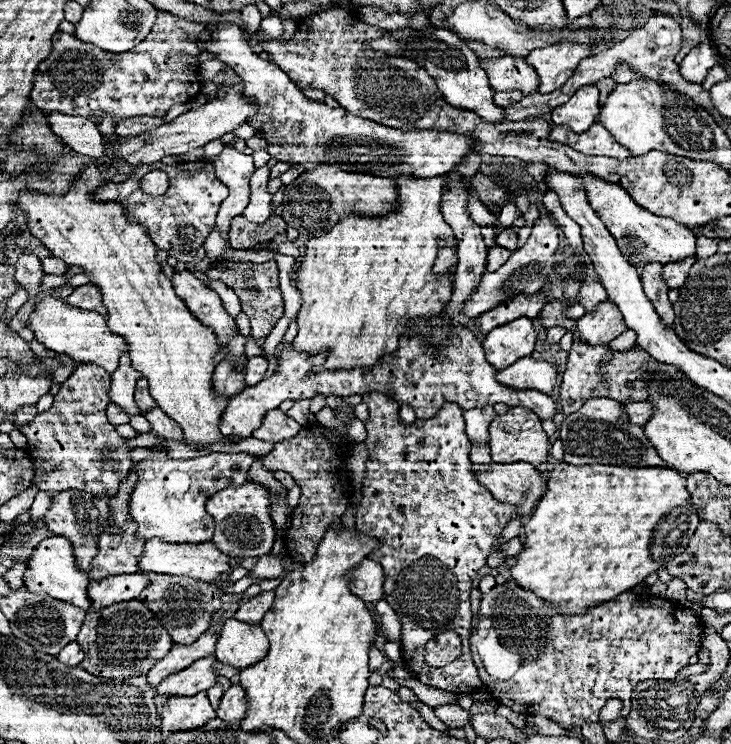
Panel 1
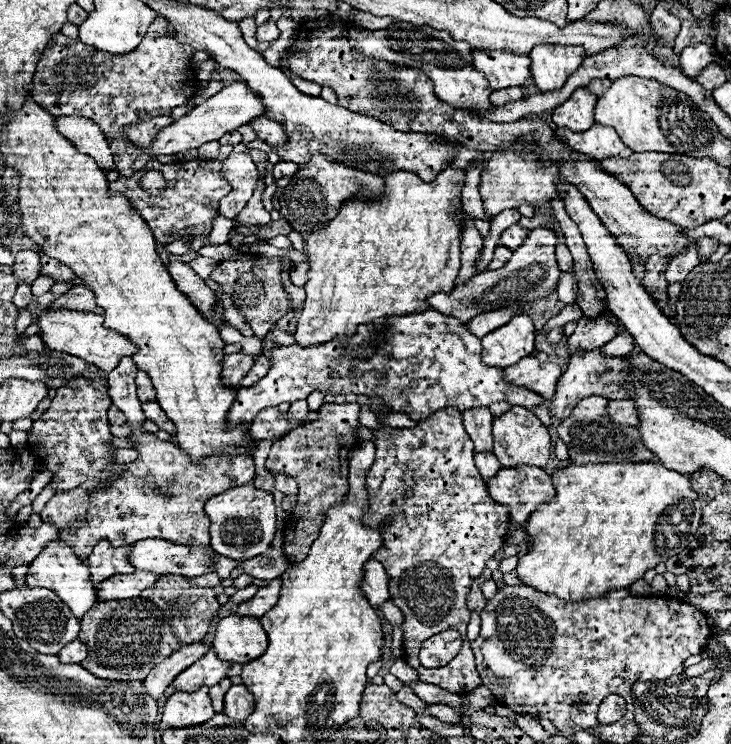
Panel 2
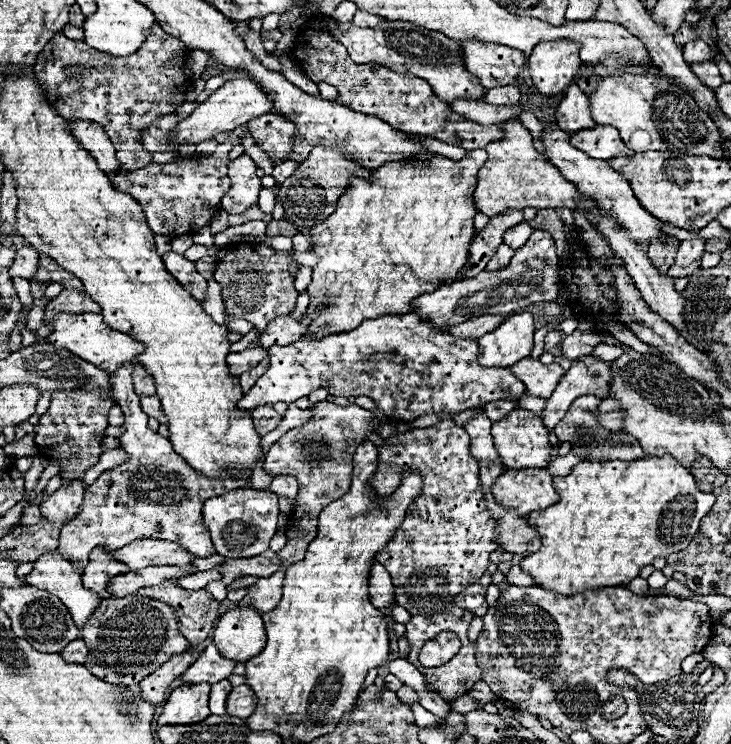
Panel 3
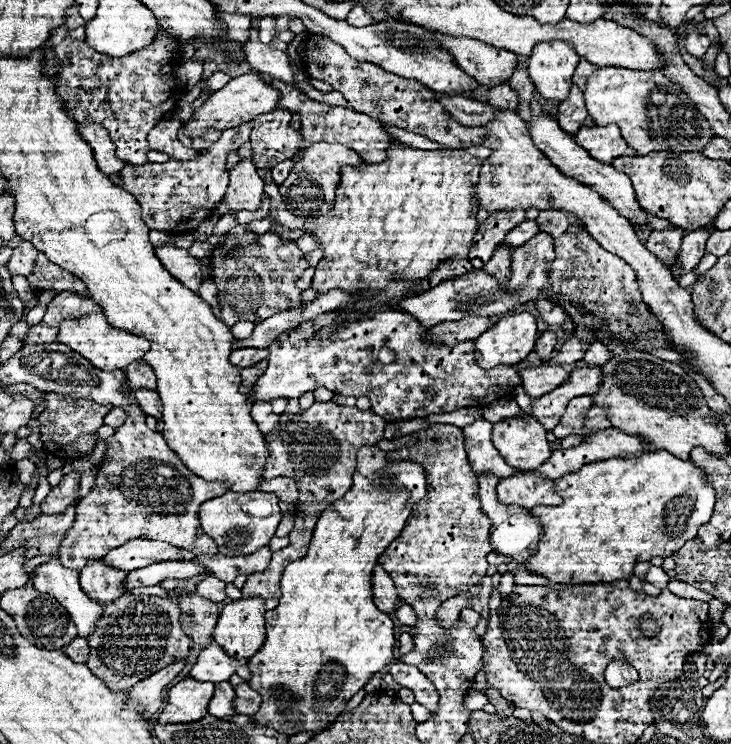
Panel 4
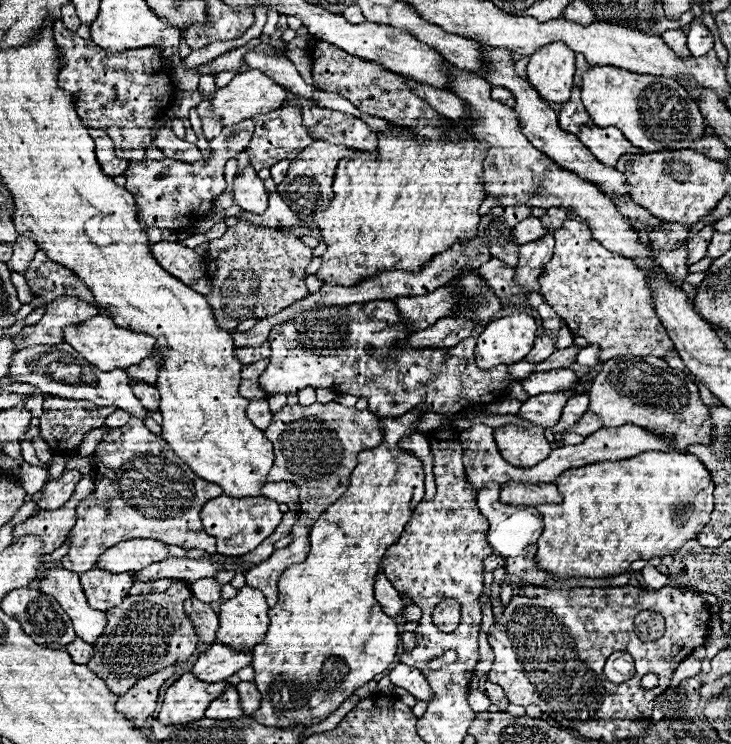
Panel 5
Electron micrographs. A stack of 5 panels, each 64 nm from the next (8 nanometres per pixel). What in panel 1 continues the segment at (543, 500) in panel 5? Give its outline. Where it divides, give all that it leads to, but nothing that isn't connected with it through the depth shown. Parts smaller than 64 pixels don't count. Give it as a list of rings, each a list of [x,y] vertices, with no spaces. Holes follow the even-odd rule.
[[[514,462],[514,464],[474,464],[472,466],[476,480],[498,500],[498,502],[506,502],[506,504],[518,504],[518,518],[515,518],[508,524],[498,536],[496,544],[494,544],[494,552],[488,556],[488,566],[490,568],[498,568],[504,562],[504,554],[500,552],[500,546],[506,544],[509,540],[523,534],[523,518],[532,510],[534,502],[540,500],[546,492],[546,482],[542,480],[540,472],[532,466],[532,464],[524,464],[524,462]]]

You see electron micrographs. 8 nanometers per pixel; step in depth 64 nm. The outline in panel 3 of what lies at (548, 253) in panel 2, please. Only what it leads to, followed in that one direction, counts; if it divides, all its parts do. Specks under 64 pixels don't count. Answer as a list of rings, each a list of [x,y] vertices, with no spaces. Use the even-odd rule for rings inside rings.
[[[534,230],[528,242],[518,248],[510,264],[502,270],[480,272],[474,278],[458,280],[452,286],[440,286],[432,294],[412,300],[414,312],[436,322],[436,326],[452,326],[480,314],[510,314],[536,302],[552,302],[558,296],[558,262],[554,252],[554,238],[544,230]]]

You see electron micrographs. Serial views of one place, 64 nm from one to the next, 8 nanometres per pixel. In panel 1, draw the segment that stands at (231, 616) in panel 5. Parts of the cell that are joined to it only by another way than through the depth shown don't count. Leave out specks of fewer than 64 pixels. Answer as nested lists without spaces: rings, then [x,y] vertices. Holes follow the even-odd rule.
[[[230,618],[220,630],[220,638],[216,644],[216,660],[220,664],[244,670],[264,660],[264,656],[268,654],[268,646],[268,638],[260,630],[260,626]]]

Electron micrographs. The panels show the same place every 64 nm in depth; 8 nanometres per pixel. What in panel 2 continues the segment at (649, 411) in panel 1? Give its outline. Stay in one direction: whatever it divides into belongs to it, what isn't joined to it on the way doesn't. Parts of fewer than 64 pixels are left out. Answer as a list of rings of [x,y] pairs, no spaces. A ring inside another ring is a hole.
[[[632,400],[610,402],[610,414],[612,414],[612,422],[616,422],[616,424],[638,426],[638,422],[640,422],[640,412]]]

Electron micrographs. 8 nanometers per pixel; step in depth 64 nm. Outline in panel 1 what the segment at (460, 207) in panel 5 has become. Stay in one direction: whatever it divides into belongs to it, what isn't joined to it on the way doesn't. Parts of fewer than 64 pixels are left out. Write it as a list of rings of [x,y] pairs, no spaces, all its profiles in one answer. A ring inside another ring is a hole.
[[[434,176],[428,180],[398,178],[398,194],[402,206],[384,218],[364,218],[348,214],[332,228],[332,232],[310,238],[304,250],[304,262],[298,272],[296,288],[302,294],[302,306],[296,316],[298,336],[292,340],[292,348],[304,354],[326,352],[326,362],[312,372],[324,370],[356,370],[378,364],[384,354],[394,354],[402,336],[410,334],[414,318],[440,316],[446,302],[452,296],[448,278],[438,280],[432,274],[432,266],[438,252],[438,238],[446,244],[456,244],[452,228],[440,214],[440,198],[446,176]]]

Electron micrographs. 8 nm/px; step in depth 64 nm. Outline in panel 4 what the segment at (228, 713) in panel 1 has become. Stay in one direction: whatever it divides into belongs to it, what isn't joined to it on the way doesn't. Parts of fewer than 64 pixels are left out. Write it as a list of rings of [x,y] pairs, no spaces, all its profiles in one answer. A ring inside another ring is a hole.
[[[248,682],[236,686],[236,698],[232,702],[234,712],[236,714],[244,714],[244,716],[254,716],[254,712],[260,706],[260,694],[256,690],[252,690],[248,686]]]

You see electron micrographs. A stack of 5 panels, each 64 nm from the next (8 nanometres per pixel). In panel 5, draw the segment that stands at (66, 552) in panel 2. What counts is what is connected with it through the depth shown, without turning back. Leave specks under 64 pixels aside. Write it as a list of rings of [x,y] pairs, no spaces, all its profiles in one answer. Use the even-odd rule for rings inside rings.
[[[62,566],[46,568],[40,576],[40,590],[60,602],[64,612],[70,616],[78,638],[86,640],[88,644],[94,644],[96,636],[104,632],[106,614],[88,604],[80,580],[74,572],[64,570]]]

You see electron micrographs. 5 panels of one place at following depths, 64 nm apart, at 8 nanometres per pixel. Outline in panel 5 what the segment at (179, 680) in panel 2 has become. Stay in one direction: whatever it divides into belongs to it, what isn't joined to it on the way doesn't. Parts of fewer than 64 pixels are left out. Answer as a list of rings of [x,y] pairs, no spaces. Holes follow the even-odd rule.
[[[212,644],[204,650],[196,660],[196,670],[192,666],[192,674],[204,682],[224,682],[234,676],[240,668],[250,666],[252,654],[230,650],[224,644]]]

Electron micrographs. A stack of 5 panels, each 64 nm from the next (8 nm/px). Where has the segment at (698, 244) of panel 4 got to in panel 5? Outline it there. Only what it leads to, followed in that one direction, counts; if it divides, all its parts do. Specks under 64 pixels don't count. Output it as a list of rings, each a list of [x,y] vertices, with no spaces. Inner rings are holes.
[[[704,226],[696,236],[688,238],[686,242],[686,250],[688,250],[688,266],[690,264],[696,264],[698,260],[702,260],[706,256],[706,248],[710,244],[710,238],[714,234],[714,228],[712,226]]]

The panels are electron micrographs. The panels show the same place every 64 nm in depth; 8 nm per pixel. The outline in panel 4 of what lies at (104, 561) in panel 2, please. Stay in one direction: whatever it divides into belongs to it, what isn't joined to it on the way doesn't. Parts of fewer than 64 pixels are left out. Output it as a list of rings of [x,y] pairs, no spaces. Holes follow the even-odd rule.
[[[94,560],[86,564],[84,572],[80,572],[80,584],[92,600],[100,604],[108,604],[124,594],[124,588],[120,584],[124,582],[124,576],[128,572],[112,568],[110,564],[104,564],[102,560]]]

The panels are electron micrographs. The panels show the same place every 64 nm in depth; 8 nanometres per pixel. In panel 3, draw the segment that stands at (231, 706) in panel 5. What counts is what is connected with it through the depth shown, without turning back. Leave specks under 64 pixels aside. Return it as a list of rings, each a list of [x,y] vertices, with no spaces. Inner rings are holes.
[[[228,680],[212,684],[212,690],[210,690],[210,710],[212,710],[212,714],[226,714],[226,698],[228,698],[230,690],[232,690],[232,684]]]

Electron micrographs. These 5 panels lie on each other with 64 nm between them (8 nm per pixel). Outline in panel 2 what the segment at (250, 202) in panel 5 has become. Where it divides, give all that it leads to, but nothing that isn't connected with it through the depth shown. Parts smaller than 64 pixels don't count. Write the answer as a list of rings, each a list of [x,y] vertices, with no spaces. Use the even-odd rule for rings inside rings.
[[[232,152],[222,160],[222,176],[228,180],[232,190],[220,200],[220,216],[232,220],[250,200],[254,184],[258,180],[258,170],[250,154]]]

